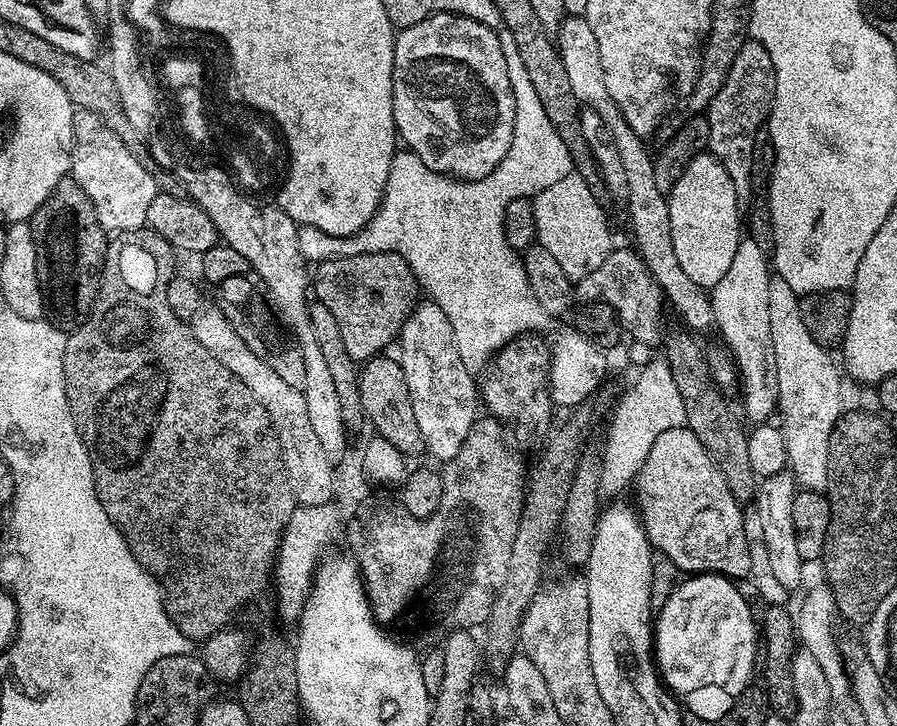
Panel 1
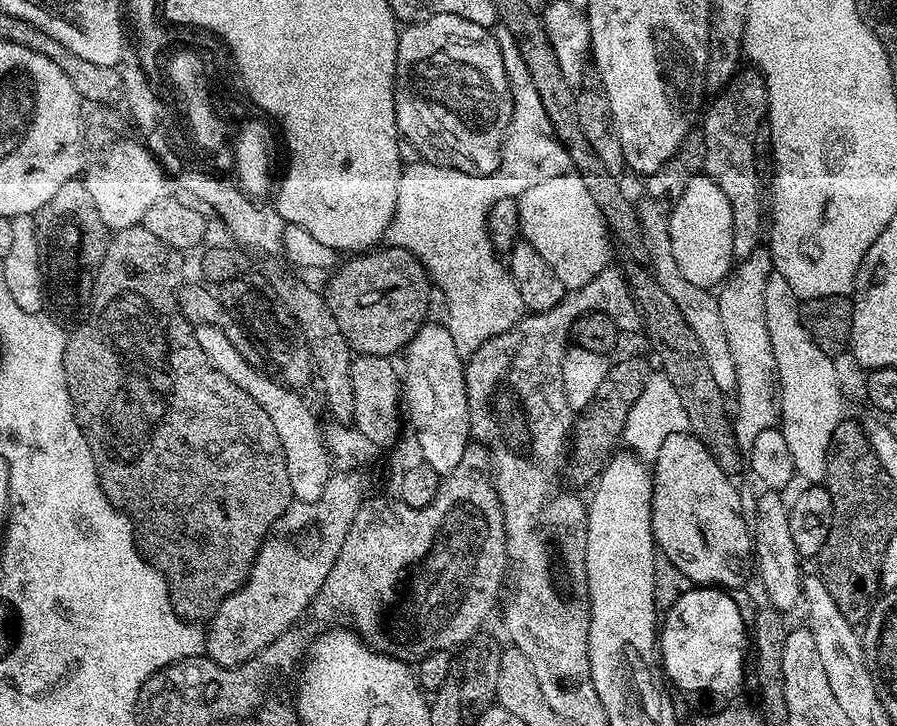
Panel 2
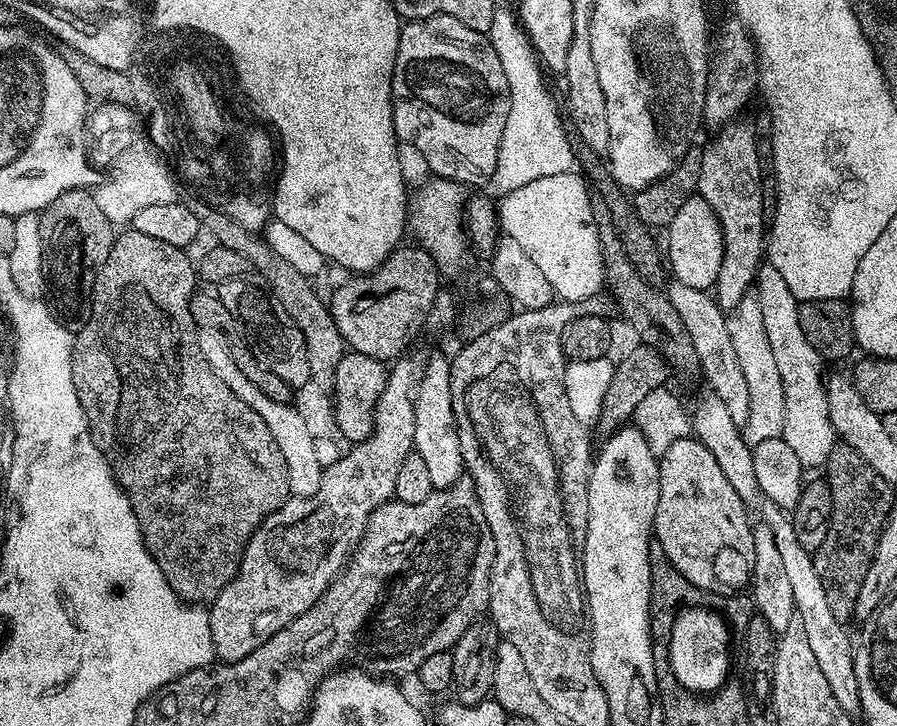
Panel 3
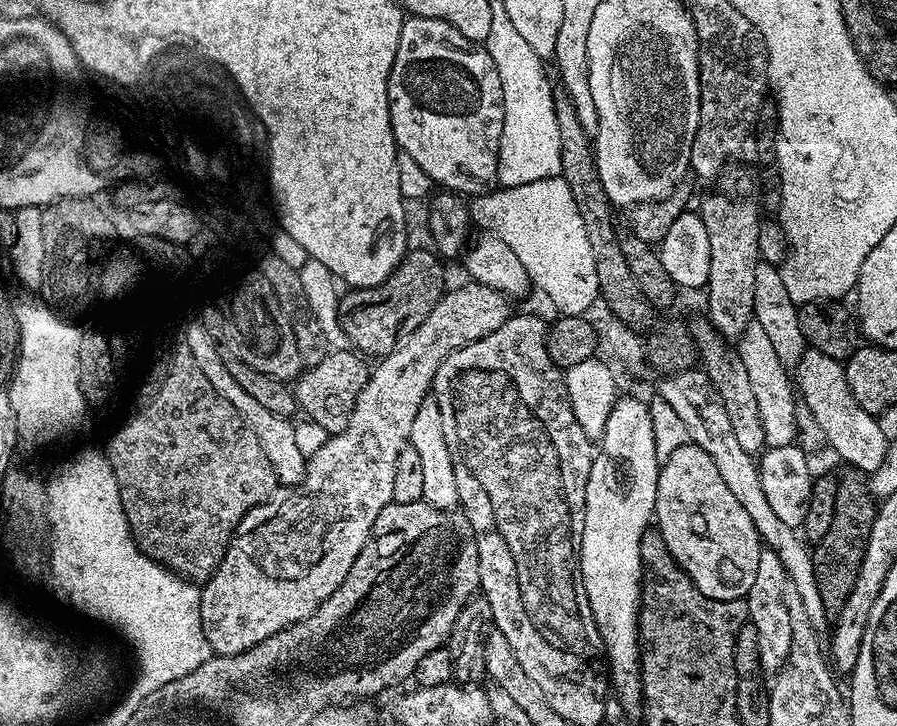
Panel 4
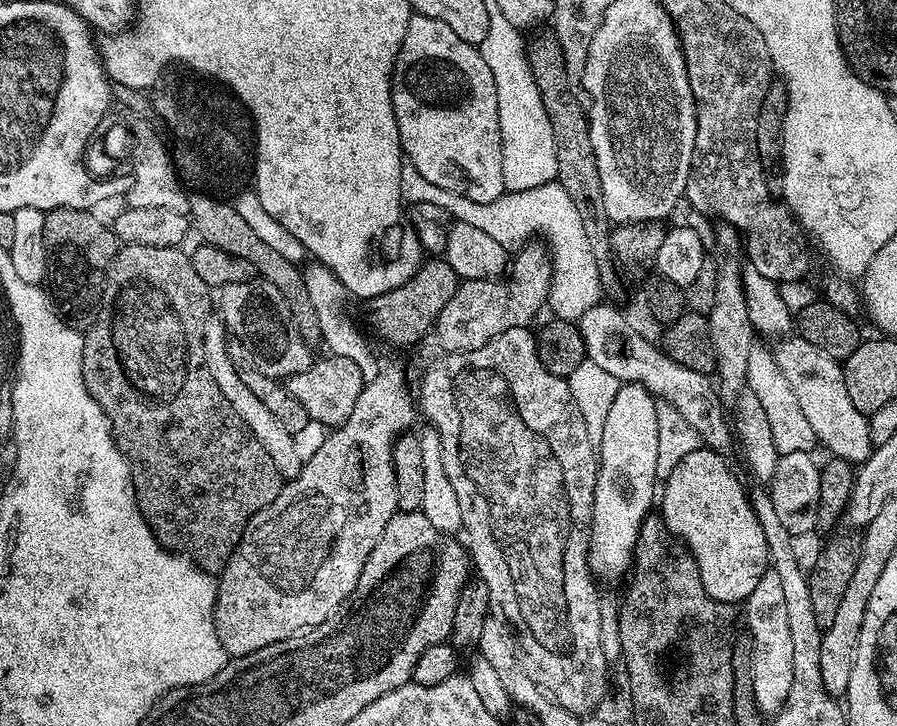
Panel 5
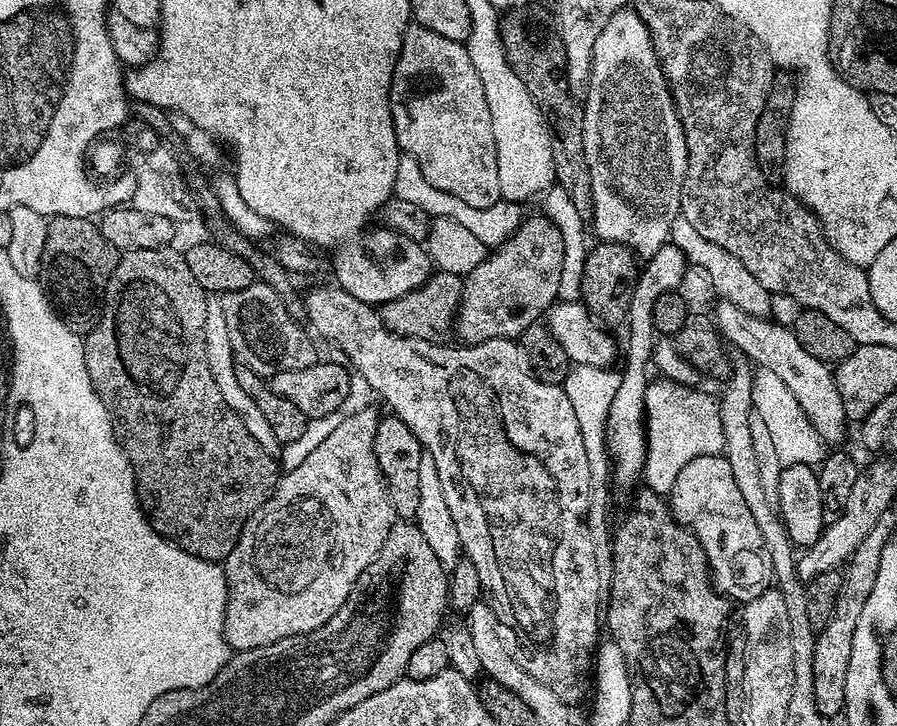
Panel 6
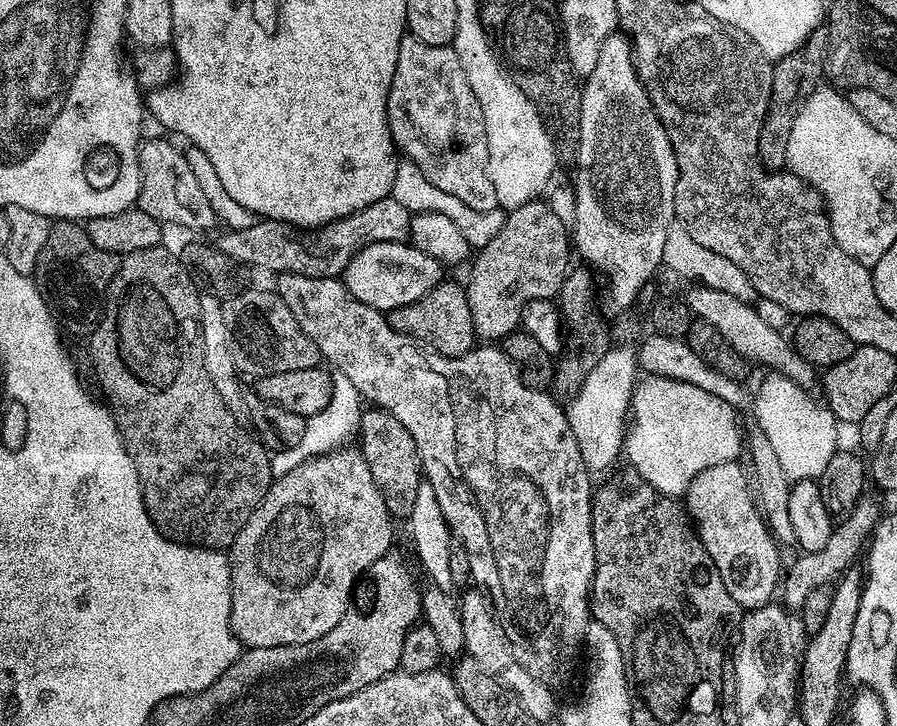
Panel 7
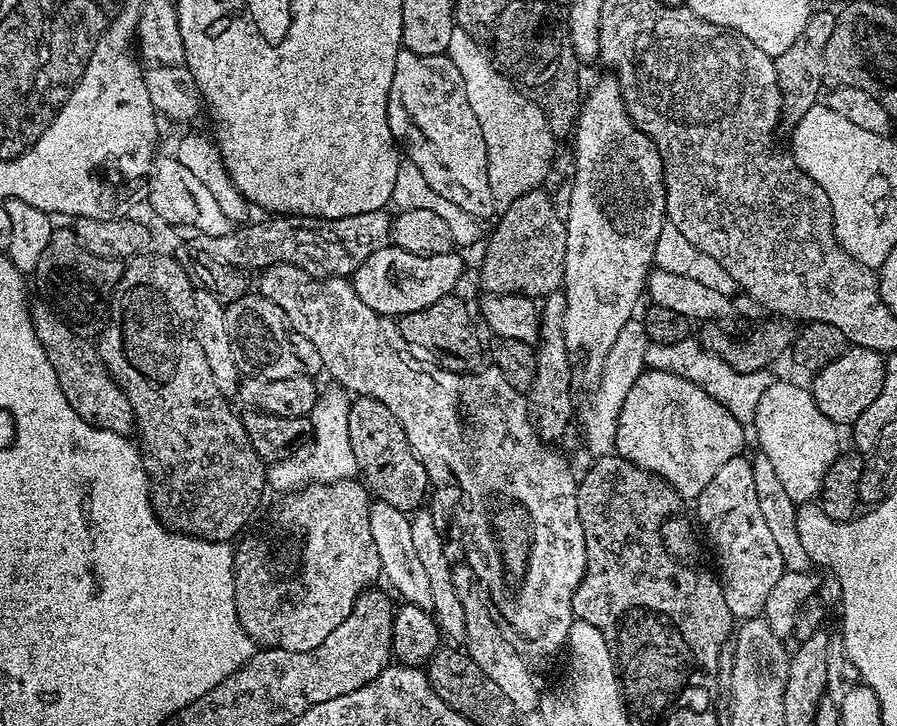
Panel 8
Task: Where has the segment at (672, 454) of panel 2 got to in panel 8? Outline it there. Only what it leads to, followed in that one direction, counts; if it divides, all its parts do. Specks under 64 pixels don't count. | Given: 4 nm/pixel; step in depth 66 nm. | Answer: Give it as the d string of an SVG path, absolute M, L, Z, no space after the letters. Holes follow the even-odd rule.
M743 455L730 458L730 462L726 462L726 466L722 466L714 478L710 478L710 486L702 490L694 502L694 508L698 524L700 519L699 527L708 531L716 547L716 556L720 559L718 579L724 586L730 614L740 622L757 619L764 611L770 589L778 583L778 578L782 578L785 571L782 554L758 507L751 459Z

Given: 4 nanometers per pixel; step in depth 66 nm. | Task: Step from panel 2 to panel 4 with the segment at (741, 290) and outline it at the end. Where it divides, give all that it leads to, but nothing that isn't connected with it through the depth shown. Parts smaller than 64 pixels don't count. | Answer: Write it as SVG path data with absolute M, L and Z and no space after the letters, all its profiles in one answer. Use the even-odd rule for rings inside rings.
M755 322L748 324L746 330L738 338L740 353L738 359L740 365L746 370L750 378L750 386L754 390L754 398L758 401L758 411L762 414L762 430L766 434L766 445L768 448L777 448L793 443L797 439L796 410L798 407L798 396L794 391L794 380L786 369L785 361L774 354L774 345L766 330Z

